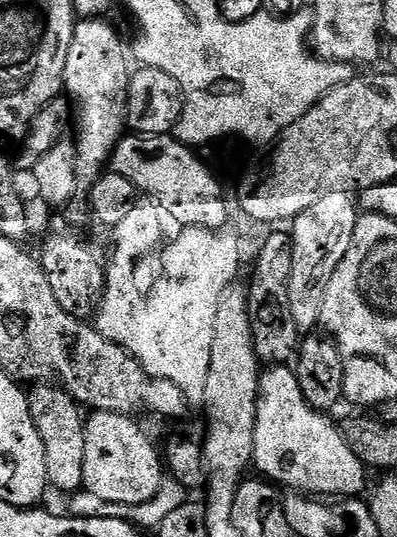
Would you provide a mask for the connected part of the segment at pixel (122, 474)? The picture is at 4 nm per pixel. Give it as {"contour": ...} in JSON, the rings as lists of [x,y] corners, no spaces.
{"contour":[[[109,413],[86,419],[85,490],[106,503],[123,503],[126,509],[155,502],[162,491],[163,456],[158,456],[157,445],[146,436],[138,421],[129,415]]]}

